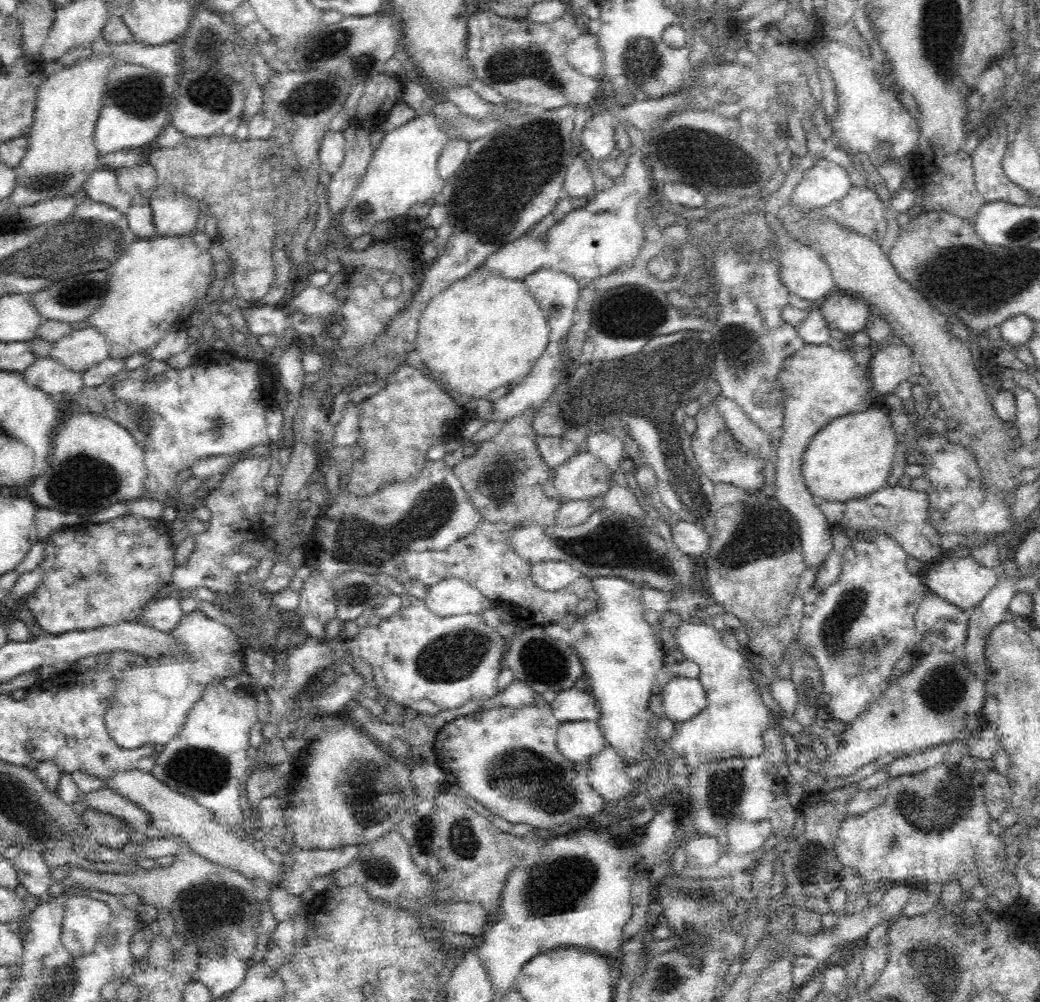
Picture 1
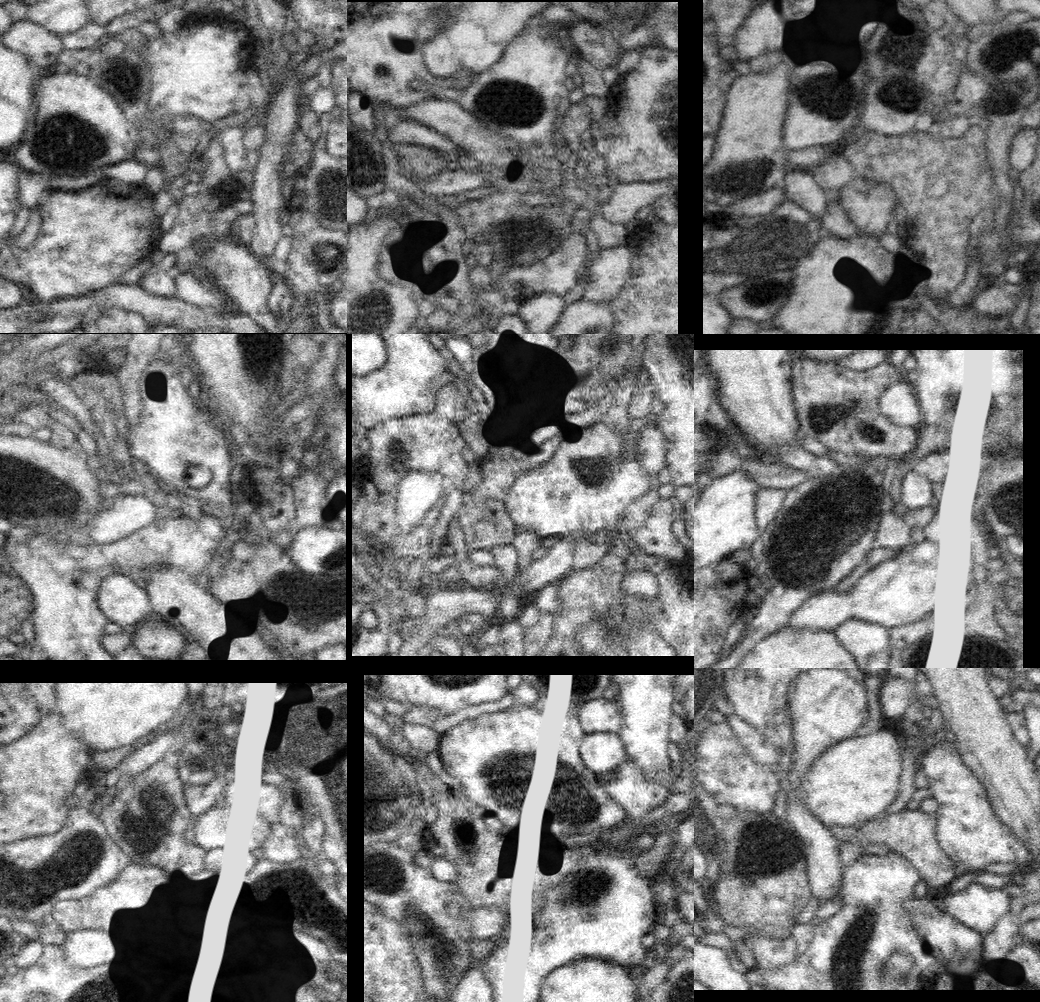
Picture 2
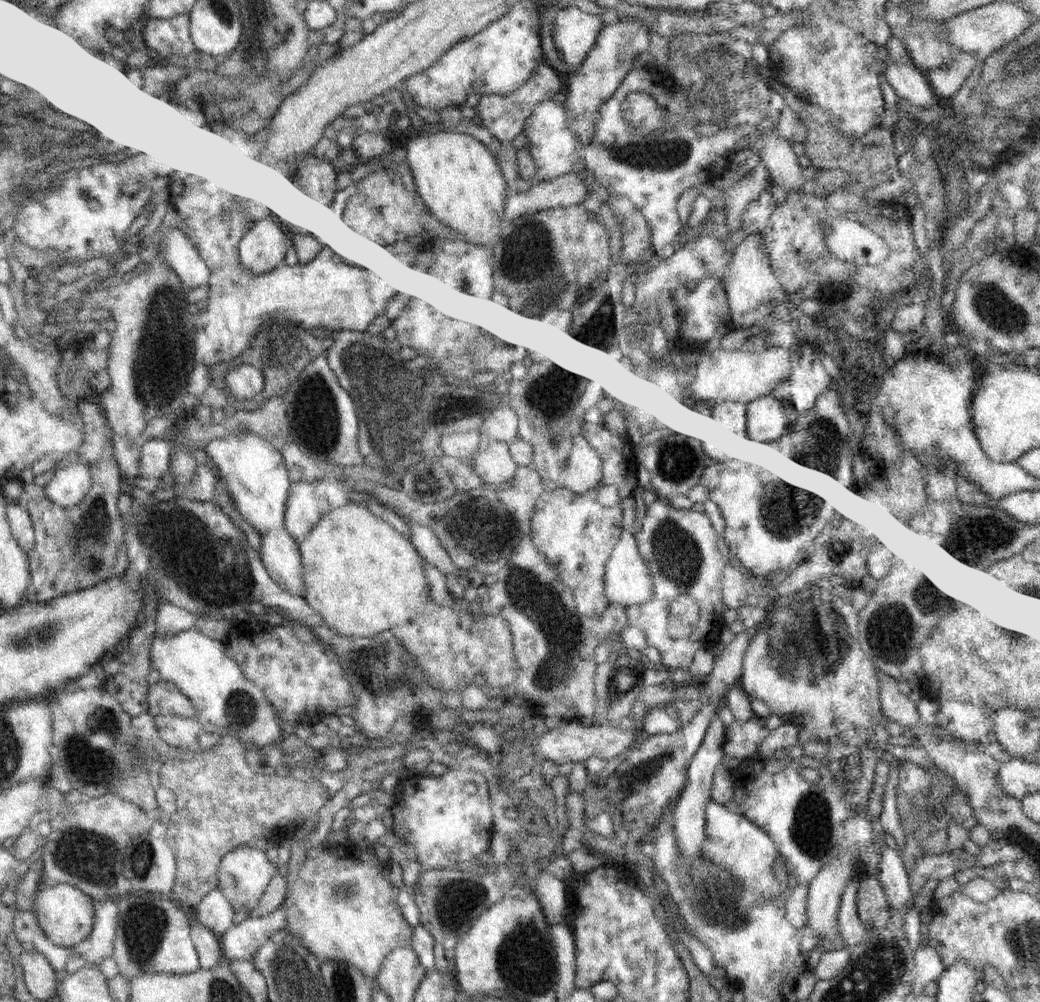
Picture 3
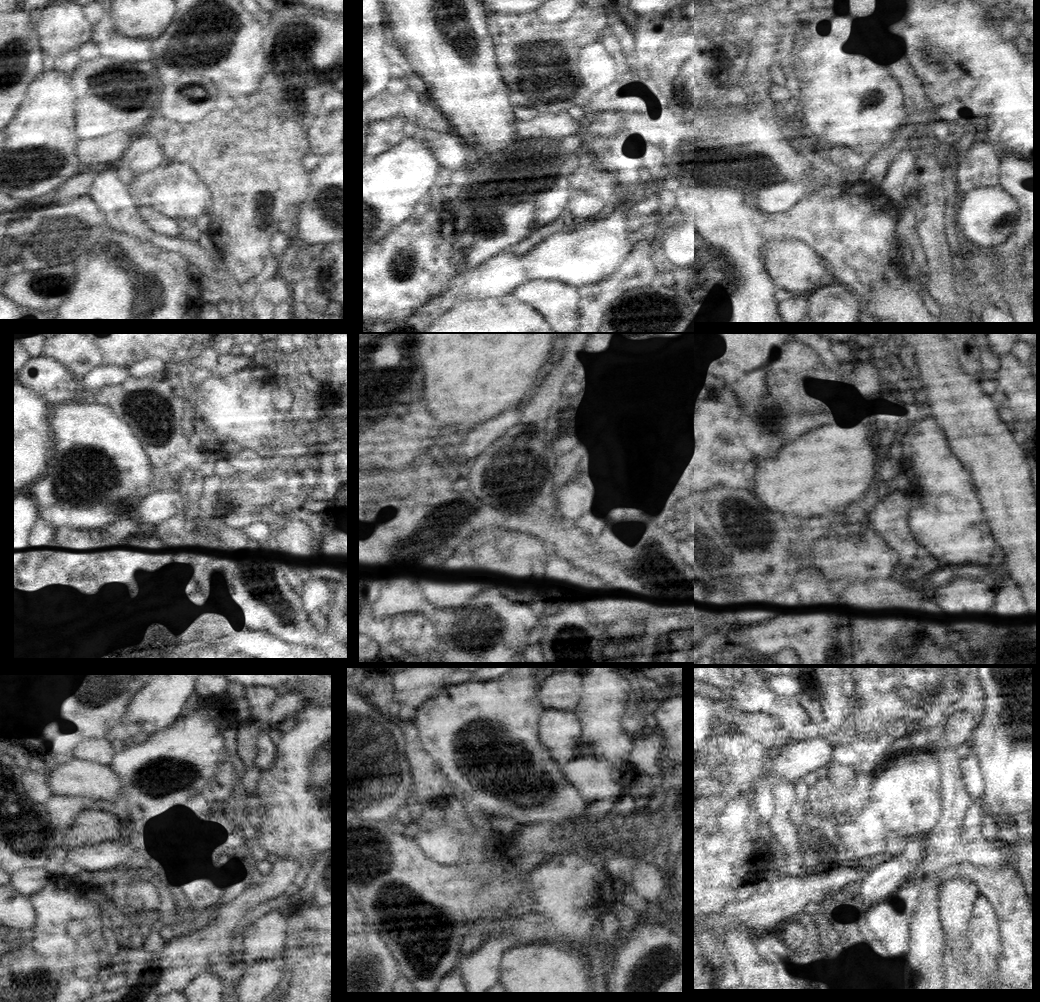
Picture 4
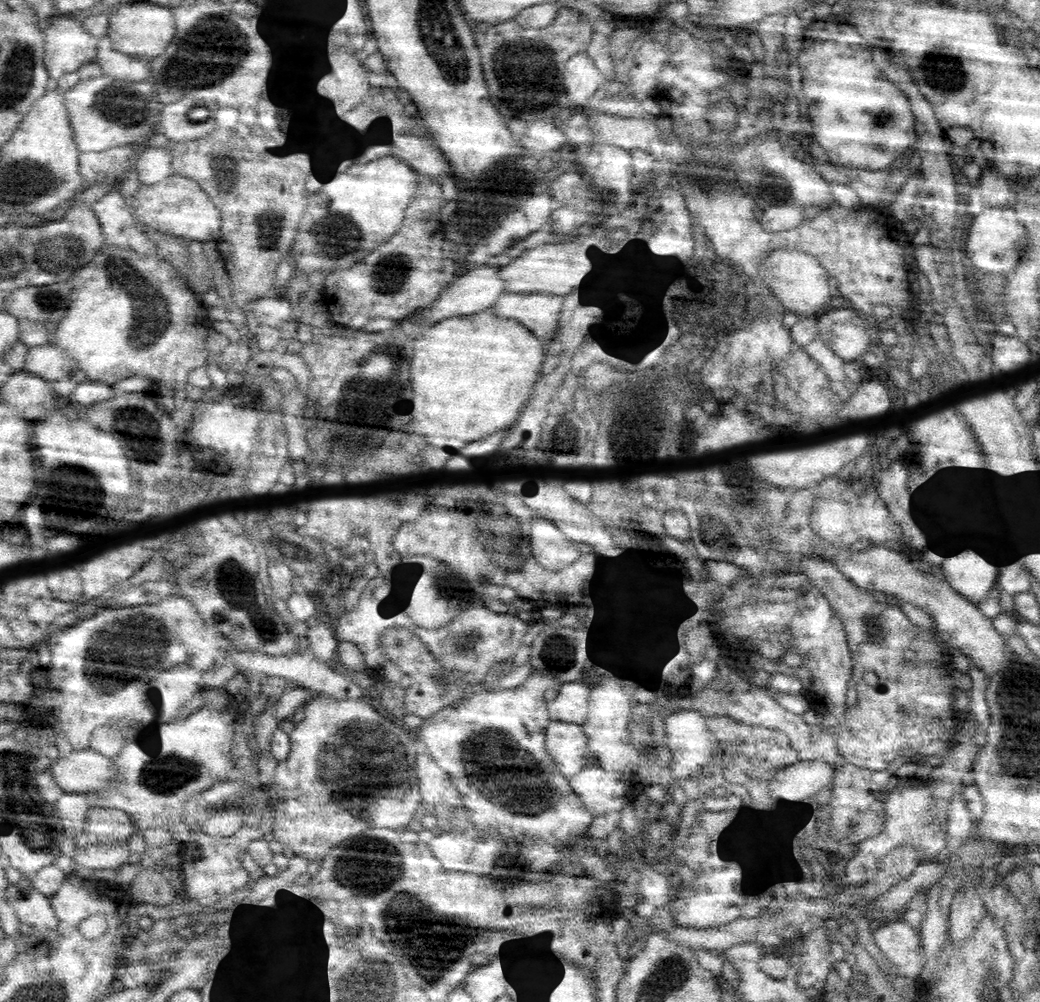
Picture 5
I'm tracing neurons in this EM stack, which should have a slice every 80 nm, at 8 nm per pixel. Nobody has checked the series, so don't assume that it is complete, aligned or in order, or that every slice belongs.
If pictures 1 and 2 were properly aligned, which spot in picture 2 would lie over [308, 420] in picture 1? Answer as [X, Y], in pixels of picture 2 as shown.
[289, 81]

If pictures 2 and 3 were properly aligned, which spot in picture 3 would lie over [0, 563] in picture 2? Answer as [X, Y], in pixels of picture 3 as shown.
[237, 366]

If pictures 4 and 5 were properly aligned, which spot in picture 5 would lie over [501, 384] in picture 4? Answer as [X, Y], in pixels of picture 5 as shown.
[494, 399]

